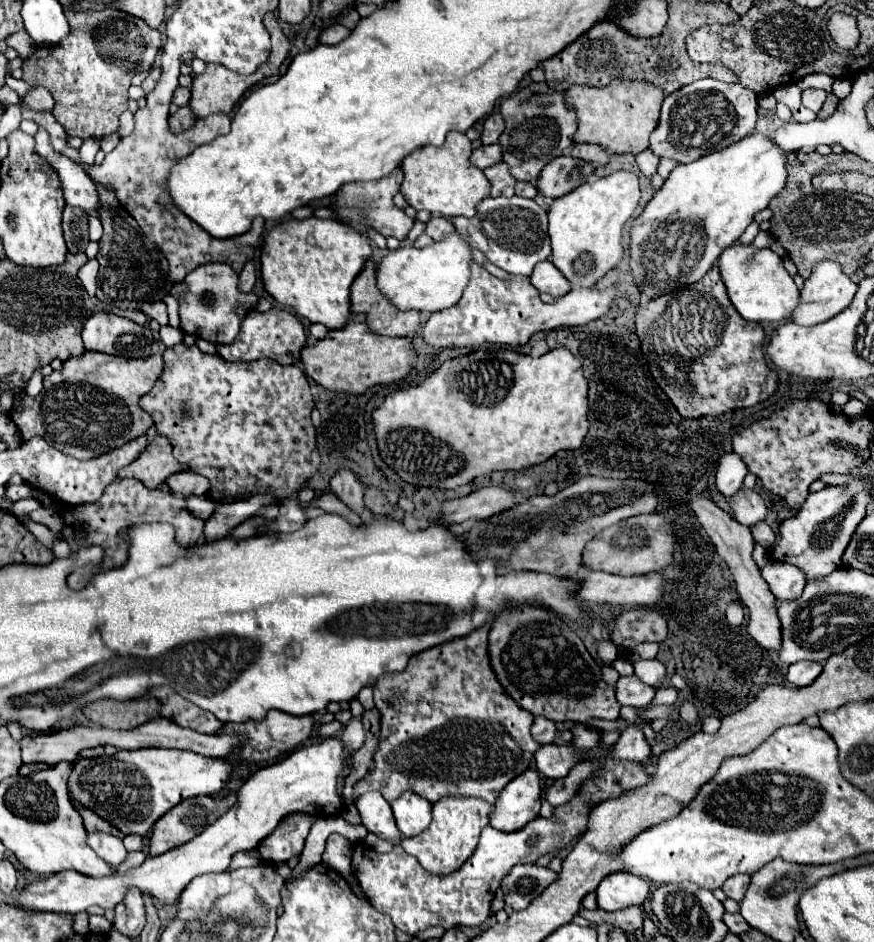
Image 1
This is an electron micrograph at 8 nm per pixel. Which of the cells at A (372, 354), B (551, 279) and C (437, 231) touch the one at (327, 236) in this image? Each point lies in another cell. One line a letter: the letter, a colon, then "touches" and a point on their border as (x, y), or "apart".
A: touches (342, 326)
B: apart
C: apart

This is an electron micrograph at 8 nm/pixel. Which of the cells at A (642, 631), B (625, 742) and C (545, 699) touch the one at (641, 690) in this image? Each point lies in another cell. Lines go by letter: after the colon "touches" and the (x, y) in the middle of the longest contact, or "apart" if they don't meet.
A: apart
B: apart
C: touches (616, 698)

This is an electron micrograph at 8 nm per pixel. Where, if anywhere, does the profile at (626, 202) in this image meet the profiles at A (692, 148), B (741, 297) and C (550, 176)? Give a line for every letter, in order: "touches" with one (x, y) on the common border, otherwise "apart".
A: apart
B: apart
C: touches (572, 190)

